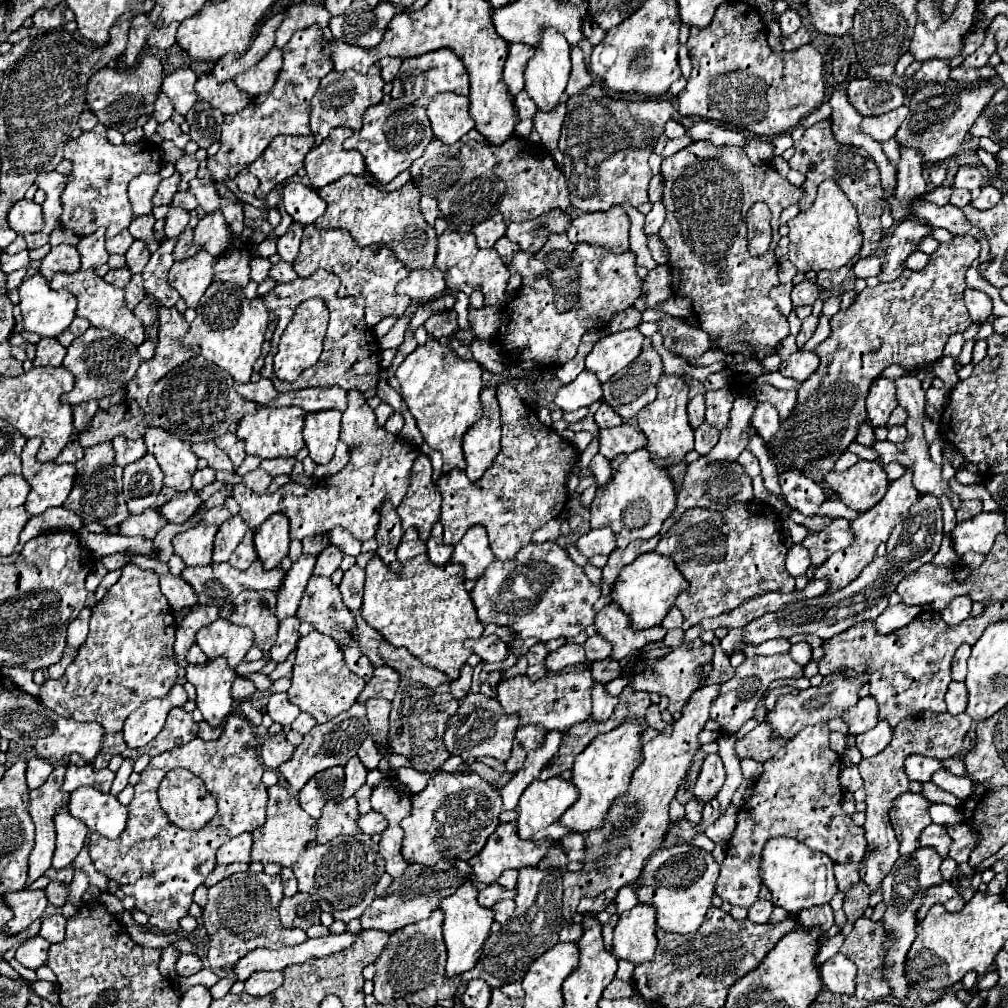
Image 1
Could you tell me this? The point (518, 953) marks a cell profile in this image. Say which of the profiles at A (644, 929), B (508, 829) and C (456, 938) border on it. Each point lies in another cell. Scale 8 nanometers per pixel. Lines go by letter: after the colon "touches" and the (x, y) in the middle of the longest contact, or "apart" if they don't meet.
A: apart
B: touches (527, 867)
C: touches (479, 957)

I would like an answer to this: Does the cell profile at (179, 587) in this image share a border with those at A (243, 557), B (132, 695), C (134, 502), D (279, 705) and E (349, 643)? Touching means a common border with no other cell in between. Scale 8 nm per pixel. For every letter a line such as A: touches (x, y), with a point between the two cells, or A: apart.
A: apart
B: touches (164, 595)
C: apart
D: apart
E: apart

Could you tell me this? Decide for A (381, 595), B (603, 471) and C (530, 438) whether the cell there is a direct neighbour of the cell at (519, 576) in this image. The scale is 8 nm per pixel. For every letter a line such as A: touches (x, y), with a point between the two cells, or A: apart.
A: touches (475, 610)
B: apart
C: touches (515, 554)

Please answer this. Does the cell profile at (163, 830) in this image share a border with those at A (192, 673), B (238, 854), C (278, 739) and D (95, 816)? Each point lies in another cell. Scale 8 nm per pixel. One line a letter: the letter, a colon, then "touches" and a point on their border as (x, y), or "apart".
A: touches (227, 717)
B: touches (227, 841)
C: touches (260, 758)
D: touches (119, 834)

